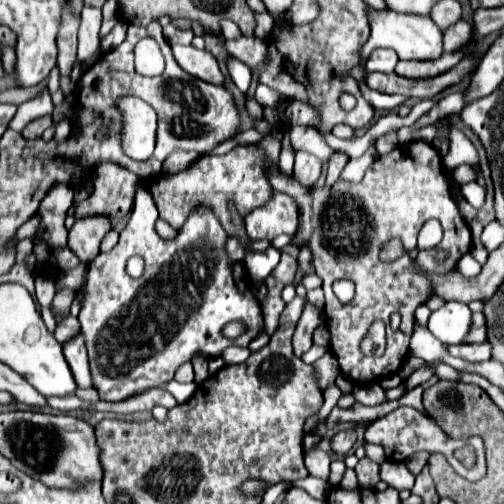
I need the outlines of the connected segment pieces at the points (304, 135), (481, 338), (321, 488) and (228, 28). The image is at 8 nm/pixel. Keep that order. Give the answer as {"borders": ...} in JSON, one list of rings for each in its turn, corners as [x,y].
{"borders":[[[[304,126],[292,128],[290,144],[294,150],[304,150],[304,152],[314,154],[322,164],[326,164],[328,158],[334,154],[334,150],[326,144],[324,136],[316,128],[304,128]]],[[[482,312],[472,314],[472,324],[468,336],[464,338],[464,344],[474,344],[474,342],[486,342],[486,320]]],[[[308,476],[308,478],[300,480],[300,482],[296,480],[294,486],[304,488],[310,496],[314,496],[314,498],[318,498],[318,500],[324,500],[324,498],[326,498],[326,492],[328,492],[328,488],[330,488],[330,484],[328,484],[326,480],[320,480],[320,478],[316,478],[316,476]]],[[[222,19],[220,21],[220,26],[221,26],[222,34],[226,40],[236,39],[242,36],[239,27],[230,20]]]]}

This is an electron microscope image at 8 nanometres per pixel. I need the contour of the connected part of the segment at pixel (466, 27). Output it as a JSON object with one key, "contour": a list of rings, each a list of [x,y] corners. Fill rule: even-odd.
{"contour":[[[458,20],[450,28],[446,28],[442,32],[442,36],[444,36],[444,48],[458,50],[472,38],[472,26],[468,22],[464,22],[464,20]]]}

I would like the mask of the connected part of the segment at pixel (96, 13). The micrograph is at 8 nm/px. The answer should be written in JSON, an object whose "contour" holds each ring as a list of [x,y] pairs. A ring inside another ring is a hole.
{"contour":[[[84,6],[80,30],[78,30],[78,60],[80,62],[84,62],[86,58],[92,58],[100,46],[100,40],[98,40],[100,22],[102,22],[102,10]]]}

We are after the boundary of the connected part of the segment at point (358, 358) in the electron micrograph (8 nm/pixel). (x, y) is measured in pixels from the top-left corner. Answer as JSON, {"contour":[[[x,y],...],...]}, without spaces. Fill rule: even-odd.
{"contour":[[[410,142],[374,160],[358,184],[338,180],[332,188],[304,190],[294,178],[286,178],[282,172],[270,172],[270,182],[274,190],[292,196],[302,210],[302,226],[300,234],[294,236],[294,244],[310,244],[316,274],[324,280],[326,324],[332,334],[332,352],[342,374],[352,382],[370,382],[398,372],[408,358],[414,310],[434,294],[424,276],[414,276],[414,264],[418,264],[422,272],[450,272],[472,244],[470,228],[450,194],[440,154],[426,142]],[[430,218],[440,220],[444,238],[432,250],[418,250],[418,232]],[[394,236],[404,242],[406,254],[394,262],[380,262],[378,252],[382,242]],[[436,252],[446,252],[446,262],[436,262]],[[336,280],[352,280],[356,284],[356,296],[348,304],[342,304],[332,292]],[[394,312],[402,318],[398,332],[390,330],[390,316]],[[376,318],[382,318],[386,324],[386,350],[384,356],[364,356],[358,352],[360,342]]]}

